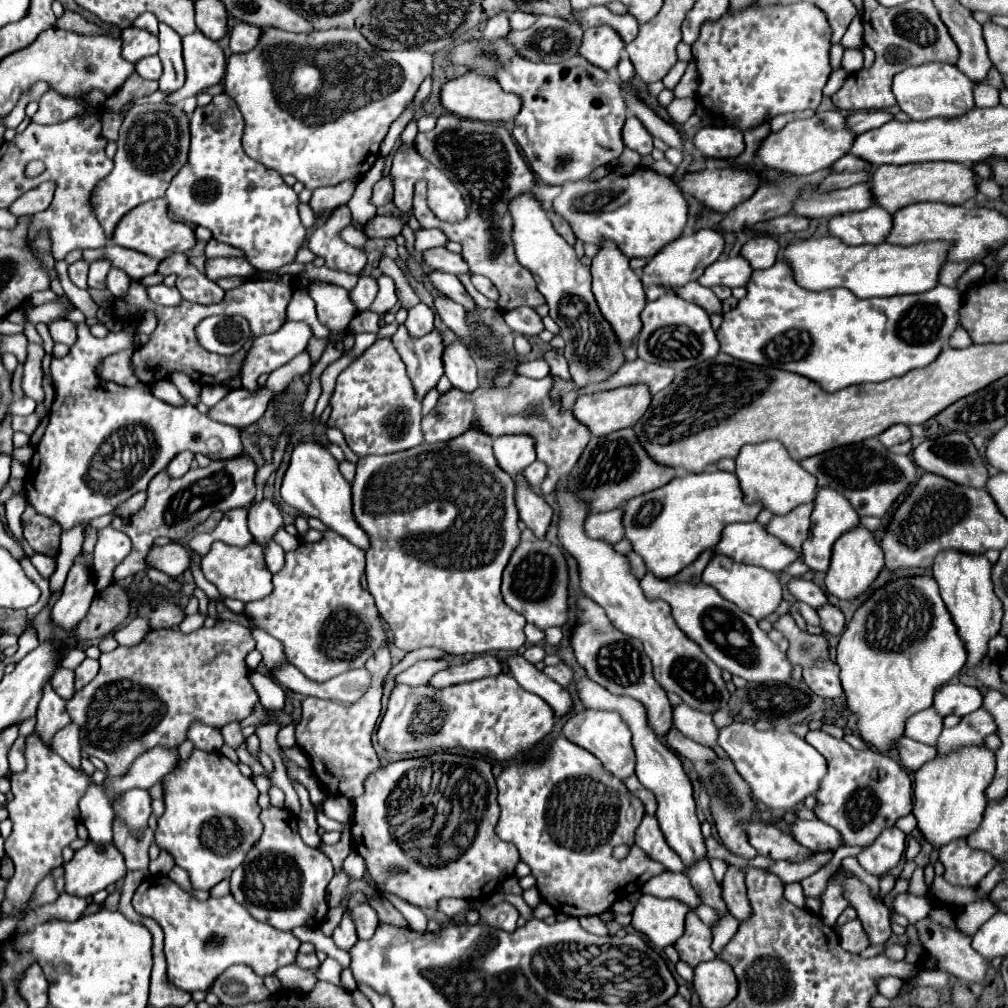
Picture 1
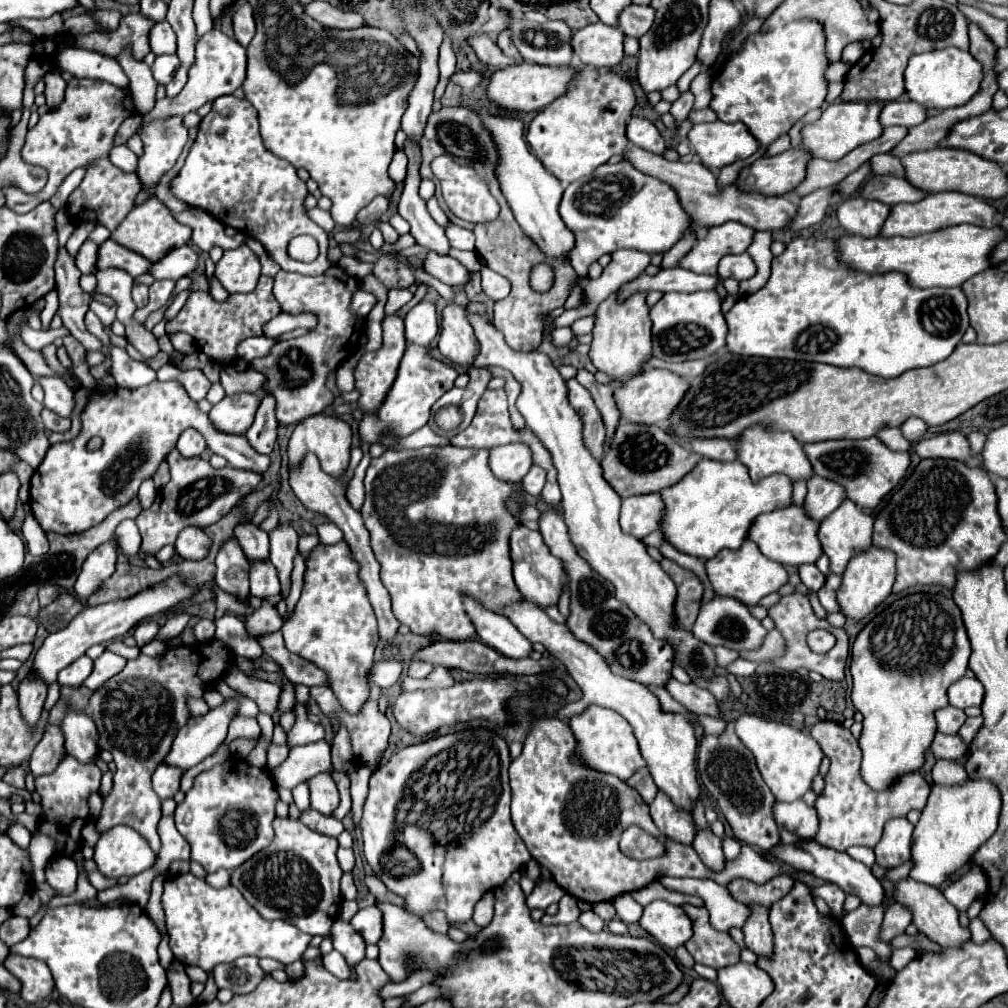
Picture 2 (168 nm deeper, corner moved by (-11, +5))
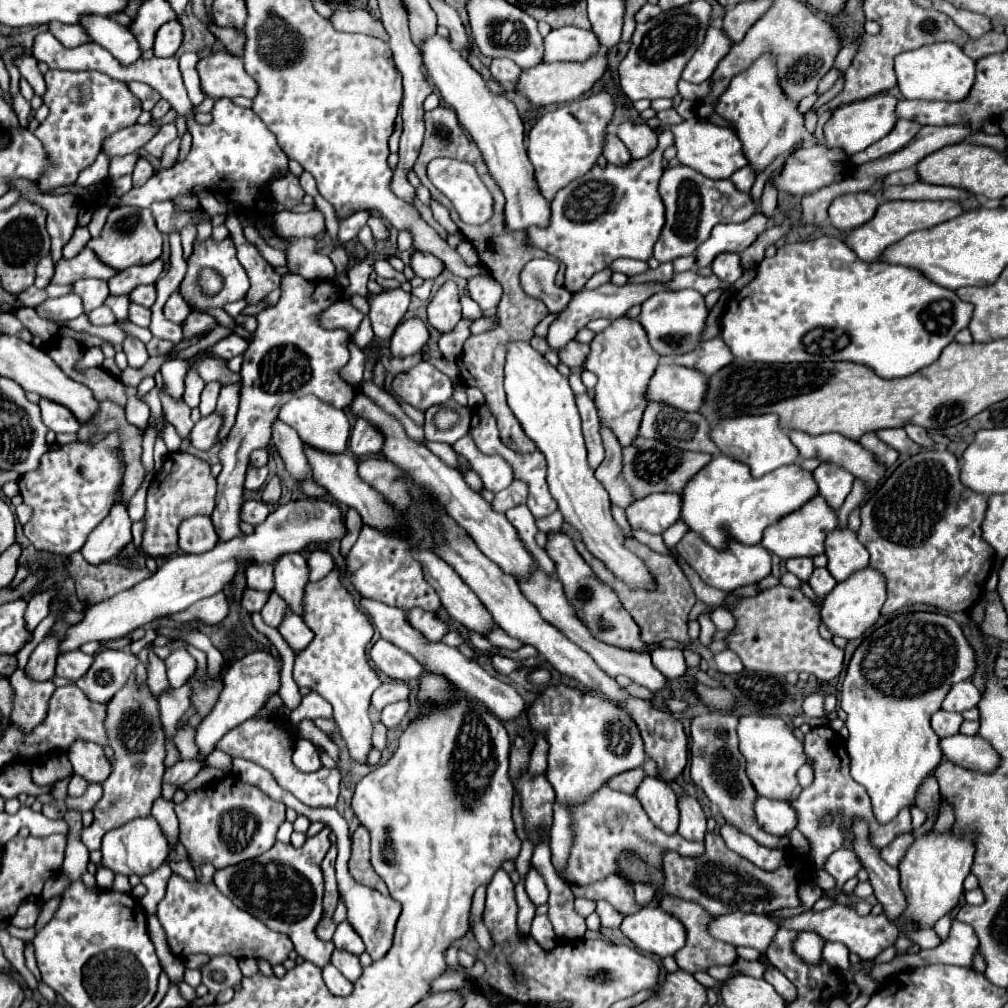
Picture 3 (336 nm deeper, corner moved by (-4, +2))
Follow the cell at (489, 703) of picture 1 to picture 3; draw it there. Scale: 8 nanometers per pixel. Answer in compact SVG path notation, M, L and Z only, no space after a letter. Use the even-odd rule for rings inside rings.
M396 701L396 703L390 703L390 705L386 705L384 709L382 709L382 723L390 729L390 727L396 727L396 725L400 725L400 721L406 717L406 713L408 713L408 709L410 709L410 701Z

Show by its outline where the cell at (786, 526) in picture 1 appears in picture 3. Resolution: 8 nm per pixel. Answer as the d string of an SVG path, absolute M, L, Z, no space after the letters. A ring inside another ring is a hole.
M820 465L812 475L818 485L818 495L824 497L834 511L838 511L852 489L854 477L836 465Z

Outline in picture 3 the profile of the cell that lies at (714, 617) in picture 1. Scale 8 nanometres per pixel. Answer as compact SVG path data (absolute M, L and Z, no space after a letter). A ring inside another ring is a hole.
M613 506L612 515L614 517L614 520L618 523L618 525L620 525L620 527L624 533L624 536L631 537L632 536L631 527L626 519L624 509Z

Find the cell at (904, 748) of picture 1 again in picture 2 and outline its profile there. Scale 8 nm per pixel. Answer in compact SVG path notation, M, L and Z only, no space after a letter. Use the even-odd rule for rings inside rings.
M935 734L935 740L931 744L931 754L935 758L945 758L945 760L957 760L967 754L969 746L963 742L959 734L947 736L947 734Z

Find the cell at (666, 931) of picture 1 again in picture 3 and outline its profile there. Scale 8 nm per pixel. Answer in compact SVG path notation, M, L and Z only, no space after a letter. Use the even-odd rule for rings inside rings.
M644 907L640 913L626 917L620 929L642 953L648 955L668 957L686 943L684 925L660 907Z

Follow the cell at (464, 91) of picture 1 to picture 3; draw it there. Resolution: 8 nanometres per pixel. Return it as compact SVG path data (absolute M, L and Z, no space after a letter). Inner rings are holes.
M598 53L596 57L590 57L584 63L540 63L532 69L522 71L518 81L514 83L514 91L522 93L532 105L552 105L552 103L566 103L576 97L580 97L584 91L588 91L604 73L606 69L606 57L604 53Z

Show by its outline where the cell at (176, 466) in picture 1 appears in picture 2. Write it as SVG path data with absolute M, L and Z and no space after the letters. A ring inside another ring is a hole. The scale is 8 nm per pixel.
M187 428L187 430L179 436L177 450L179 450L183 456L187 456L187 458L199 456L199 454L205 450L205 438L203 438L203 434L199 434L199 430L195 430L195 428Z

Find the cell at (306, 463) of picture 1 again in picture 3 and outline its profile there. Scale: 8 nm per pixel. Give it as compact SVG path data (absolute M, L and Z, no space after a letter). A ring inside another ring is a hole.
M306 395L306 397L300 397L300 399L292 399L288 401L282 409L280 409L280 421L284 421L286 425L290 425L292 429L296 429L296 433L300 435L300 439L322 451L322 453L344 453L346 451L346 445L348 445L348 433L350 433L350 423L344 415L344 411L340 409L334 409L332 405L326 405L322 403L318 397L314 395Z

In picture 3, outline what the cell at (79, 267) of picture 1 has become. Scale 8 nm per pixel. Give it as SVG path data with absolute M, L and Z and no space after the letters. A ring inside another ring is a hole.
M78 227L76 231L74 231L74 235L72 235L72 239L66 243L66 247L64 247L64 259L72 259L72 257L76 257L76 253L80 253L84 247L86 247L86 243L90 241L90 233L88 233L88 229L86 227Z

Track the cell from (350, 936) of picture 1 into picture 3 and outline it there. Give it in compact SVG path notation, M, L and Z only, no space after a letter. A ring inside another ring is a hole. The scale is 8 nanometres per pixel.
M336 949L332 953L332 965L340 969L340 973L350 979L350 981L356 981L362 973L362 967L360 967L360 961L356 955L344 951L344 949Z

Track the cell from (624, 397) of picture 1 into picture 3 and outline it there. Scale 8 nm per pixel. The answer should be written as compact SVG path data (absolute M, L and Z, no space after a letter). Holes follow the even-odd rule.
M658 365L650 383L646 401L660 401L680 411L698 411L706 393L706 375L678 365Z

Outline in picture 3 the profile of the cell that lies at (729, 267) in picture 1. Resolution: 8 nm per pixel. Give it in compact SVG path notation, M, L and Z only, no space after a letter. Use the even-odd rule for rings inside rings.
M720 253L712 261L712 271L720 281L728 281L730 285L742 277L742 265L740 265L740 255L738 253Z

